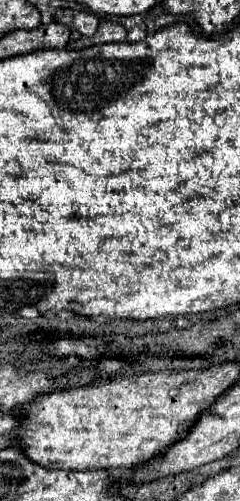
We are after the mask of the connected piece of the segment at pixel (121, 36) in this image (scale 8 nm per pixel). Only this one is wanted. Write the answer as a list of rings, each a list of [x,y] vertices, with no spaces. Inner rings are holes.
[[[101,22],[95,36],[83,38],[83,40],[85,40],[85,46],[107,44],[107,42],[125,42],[127,40],[127,30],[117,22]]]

